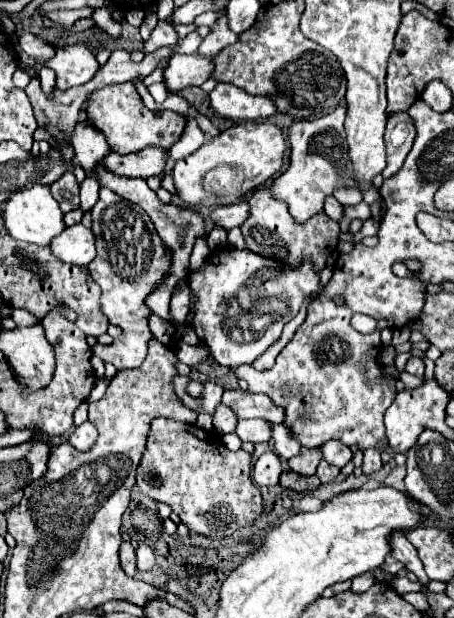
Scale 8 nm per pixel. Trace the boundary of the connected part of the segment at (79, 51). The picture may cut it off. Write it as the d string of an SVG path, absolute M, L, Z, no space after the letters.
M75 44L57 48L55 56L45 62L45 68L53 68L57 76L57 90L67 90L77 84L85 84L95 76L99 64L95 60L95 54L91 52L91 46L93 44Z

